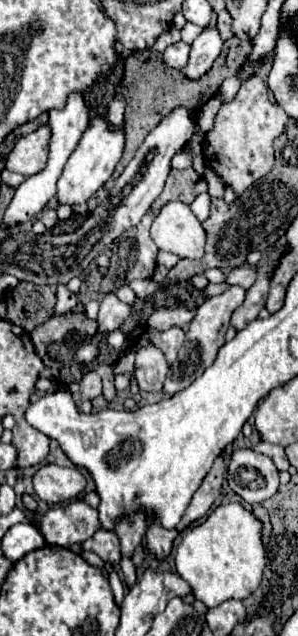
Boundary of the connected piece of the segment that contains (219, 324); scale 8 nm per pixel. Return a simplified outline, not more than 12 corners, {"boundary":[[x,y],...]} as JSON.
{"boundary":[[241,286],[207,298],[165,378],[177,394],[199,378],[225,344]]}

